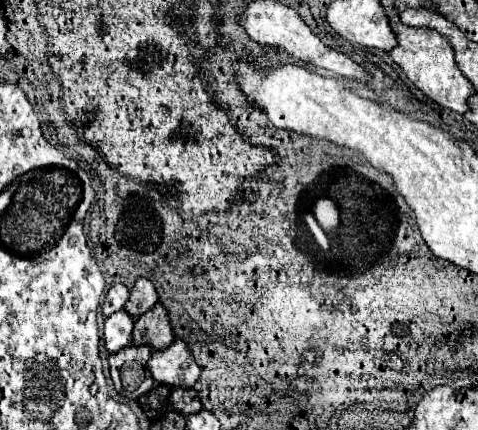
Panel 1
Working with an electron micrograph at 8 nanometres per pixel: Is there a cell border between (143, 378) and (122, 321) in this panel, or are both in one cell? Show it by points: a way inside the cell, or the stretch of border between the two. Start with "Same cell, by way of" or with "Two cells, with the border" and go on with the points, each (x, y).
Two cells, with the border (110, 354), (115, 354), (116, 352), (119, 352), (121, 349), (127, 348), (130, 344), (132, 344)

